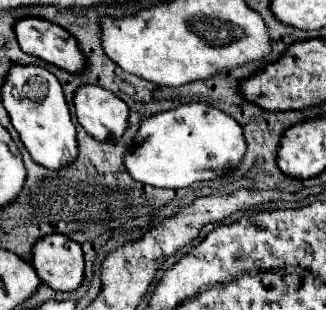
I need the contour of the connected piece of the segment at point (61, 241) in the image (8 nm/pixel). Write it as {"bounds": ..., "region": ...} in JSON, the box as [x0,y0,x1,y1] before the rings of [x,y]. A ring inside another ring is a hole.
{"bounds":[32,235,84,291],"region":[[[66,235],[42,237],[32,251],[32,267],[54,291],[76,291],[84,281],[82,247]]]}

